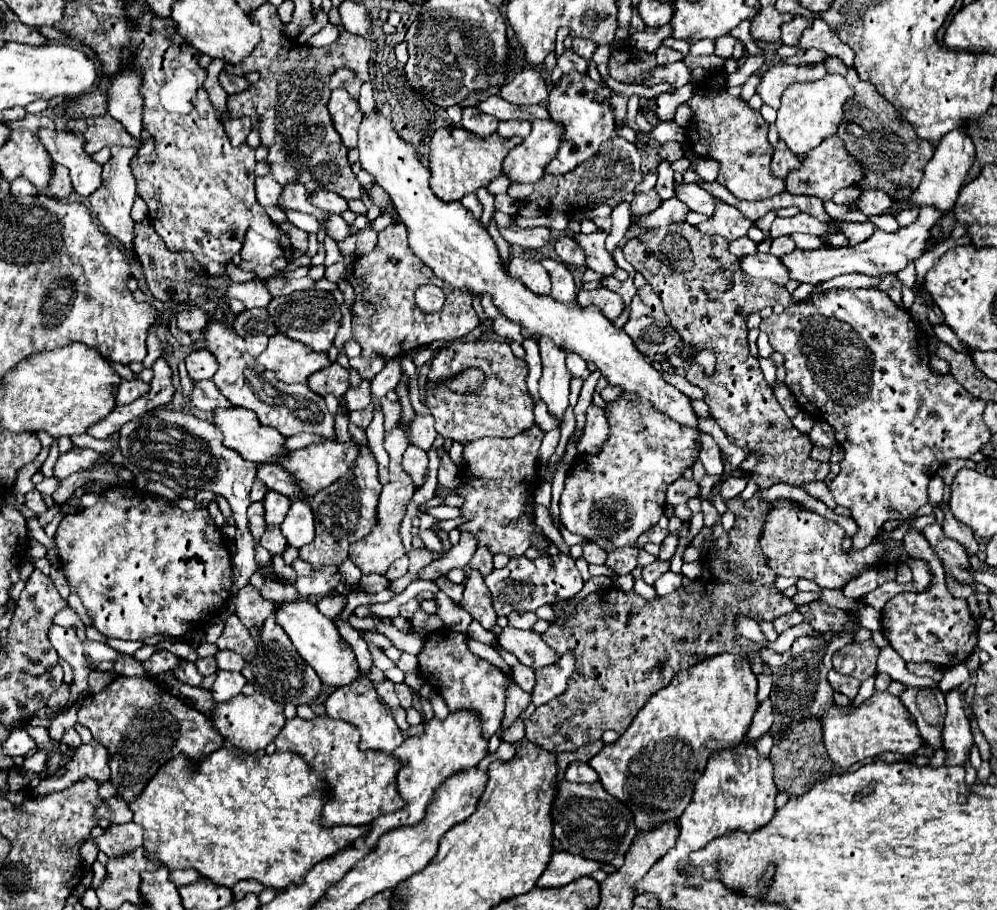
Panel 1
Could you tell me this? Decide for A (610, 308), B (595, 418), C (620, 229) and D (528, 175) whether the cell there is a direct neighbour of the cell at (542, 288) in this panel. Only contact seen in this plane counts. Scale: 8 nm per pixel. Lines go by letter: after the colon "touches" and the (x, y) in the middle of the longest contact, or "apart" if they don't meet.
A: apart
B: apart
C: apart
D: apart

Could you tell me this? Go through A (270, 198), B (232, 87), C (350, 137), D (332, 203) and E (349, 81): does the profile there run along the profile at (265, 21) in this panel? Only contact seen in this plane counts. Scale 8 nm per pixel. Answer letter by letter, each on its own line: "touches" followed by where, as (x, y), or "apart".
A: touches (275, 180)
B: touches (240, 92)
C: touches (333, 124)
D: touches (333, 191)
E: touches (346, 68)

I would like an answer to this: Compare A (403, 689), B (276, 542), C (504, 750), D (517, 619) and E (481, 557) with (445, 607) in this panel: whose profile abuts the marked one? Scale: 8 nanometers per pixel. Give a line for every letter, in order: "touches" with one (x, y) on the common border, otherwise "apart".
A: apart
B: apart
C: apart
D: apart
E: apart

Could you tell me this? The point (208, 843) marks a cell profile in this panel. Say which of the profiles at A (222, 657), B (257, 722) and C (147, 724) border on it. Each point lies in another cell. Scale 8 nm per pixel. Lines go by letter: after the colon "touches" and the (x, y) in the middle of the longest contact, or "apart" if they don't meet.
A: apart
B: touches (241, 750)
C: touches (171, 758)

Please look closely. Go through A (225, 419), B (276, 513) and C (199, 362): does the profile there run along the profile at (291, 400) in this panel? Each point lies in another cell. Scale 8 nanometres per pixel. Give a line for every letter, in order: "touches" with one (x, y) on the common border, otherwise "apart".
A: touches (260, 421)
B: apart
C: touches (216, 360)

